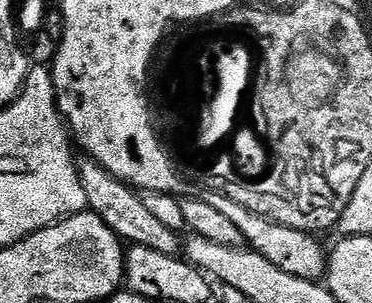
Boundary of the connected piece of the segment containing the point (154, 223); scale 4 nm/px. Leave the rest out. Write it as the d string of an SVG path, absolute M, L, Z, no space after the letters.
M78 158L76 166L79 181L82 182L83 190L86 193L88 210L94 211L122 241L134 247L155 249L155 253L167 253L168 255L177 255L182 250L183 243L178 232L167 229L167 225L161 224L147 210L147 205L143 205L141 195L129 184L121 179L116 179L110 171L103 169L95 159Z

